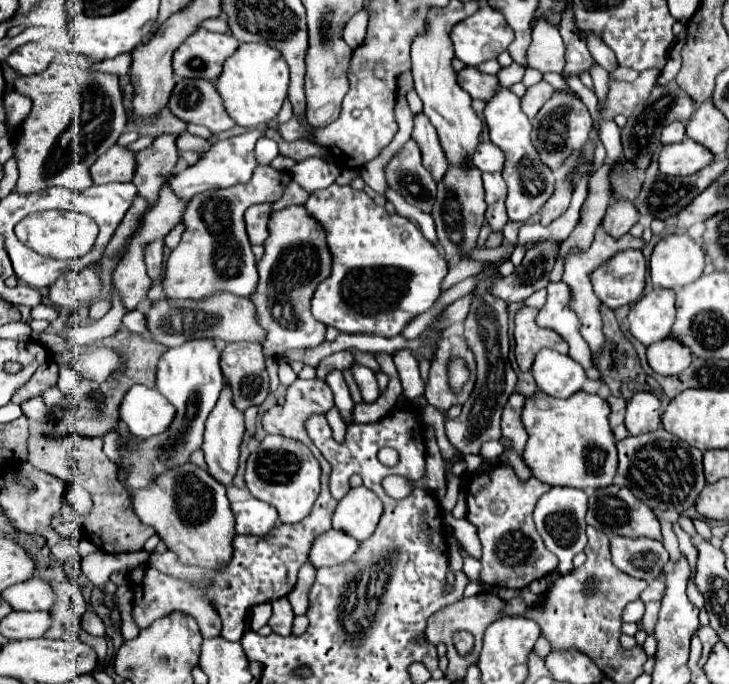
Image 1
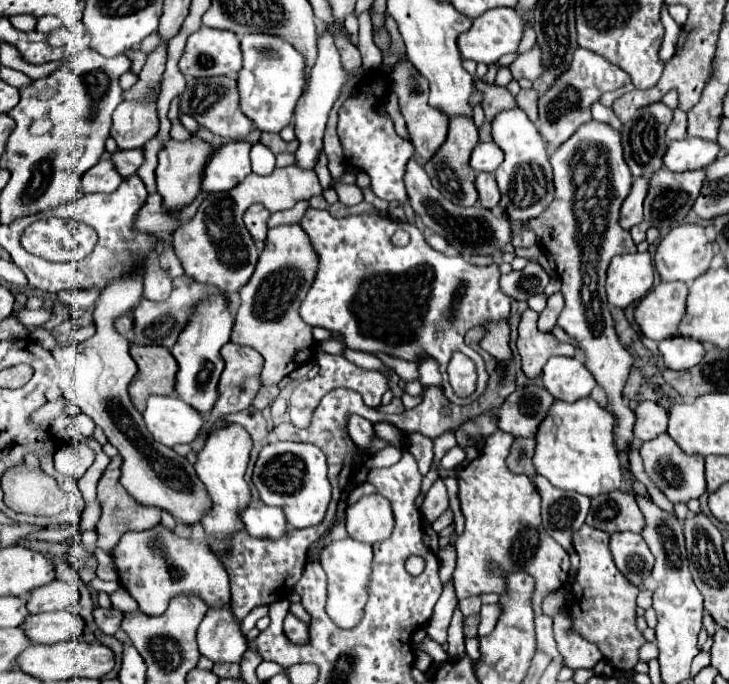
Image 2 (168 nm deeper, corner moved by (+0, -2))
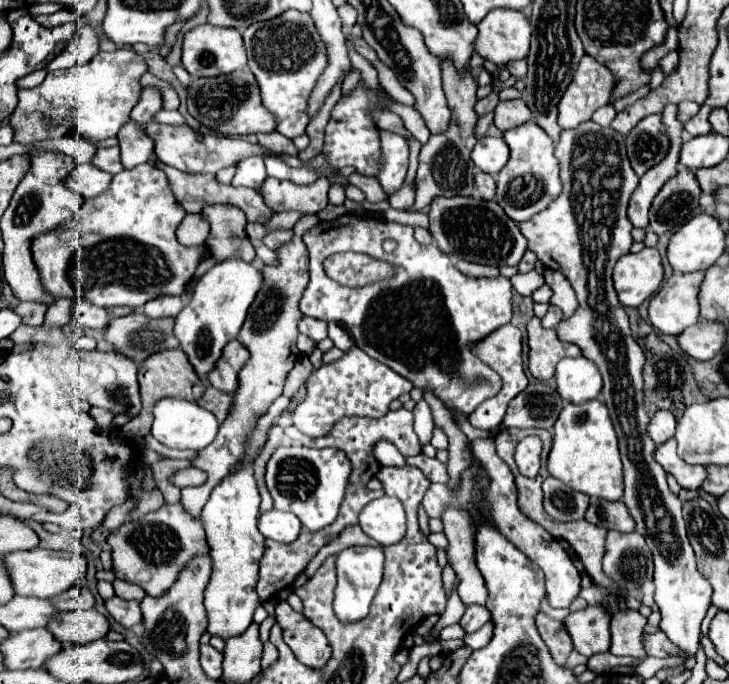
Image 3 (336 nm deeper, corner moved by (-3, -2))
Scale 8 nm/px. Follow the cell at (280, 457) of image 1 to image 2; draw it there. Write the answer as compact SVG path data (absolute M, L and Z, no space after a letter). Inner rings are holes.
M288 441L266 445L256 461L252 481L260 493L260 499L266 505L282 507L288 523L296 529L314 527L326 515L332 487L328 481L326 455L316 445L288 443Z

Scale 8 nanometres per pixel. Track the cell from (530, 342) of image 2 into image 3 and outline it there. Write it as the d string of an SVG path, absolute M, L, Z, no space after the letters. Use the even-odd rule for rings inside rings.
M539 317L527 323L529 333L529 371L535 379L551 379L555 365L565 357L565 343L557 337L555 329L545 329Z

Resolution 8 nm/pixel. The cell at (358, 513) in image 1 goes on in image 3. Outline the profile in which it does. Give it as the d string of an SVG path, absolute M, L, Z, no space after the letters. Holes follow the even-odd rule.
M389 495L369 501L359 513L359 527L383 547L401 541L405 535L405 511L401 501Z

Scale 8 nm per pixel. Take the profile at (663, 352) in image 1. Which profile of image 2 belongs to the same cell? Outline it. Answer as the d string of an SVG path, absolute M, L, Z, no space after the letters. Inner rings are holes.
M670 337L660 341L660 353L664 357L666 367L670 369L690 369L702 361L706 355L706 349L702 343L694 341L692 337Z

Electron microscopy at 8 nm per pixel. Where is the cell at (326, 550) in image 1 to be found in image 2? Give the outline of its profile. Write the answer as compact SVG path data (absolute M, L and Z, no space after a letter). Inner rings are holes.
M354 539L334 541L322 551L320 563L328 575L328 597L326 597L328 617L342 629L350 629L352 625L358 625L364 613L364 605L368 601L368 585L372 573L372 547Z

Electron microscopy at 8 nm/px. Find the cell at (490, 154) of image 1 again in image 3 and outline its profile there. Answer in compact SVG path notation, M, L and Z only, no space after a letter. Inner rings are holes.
M481 137L473 147L471 159L479 171L495 175L507 163L509 147L501 137Z

